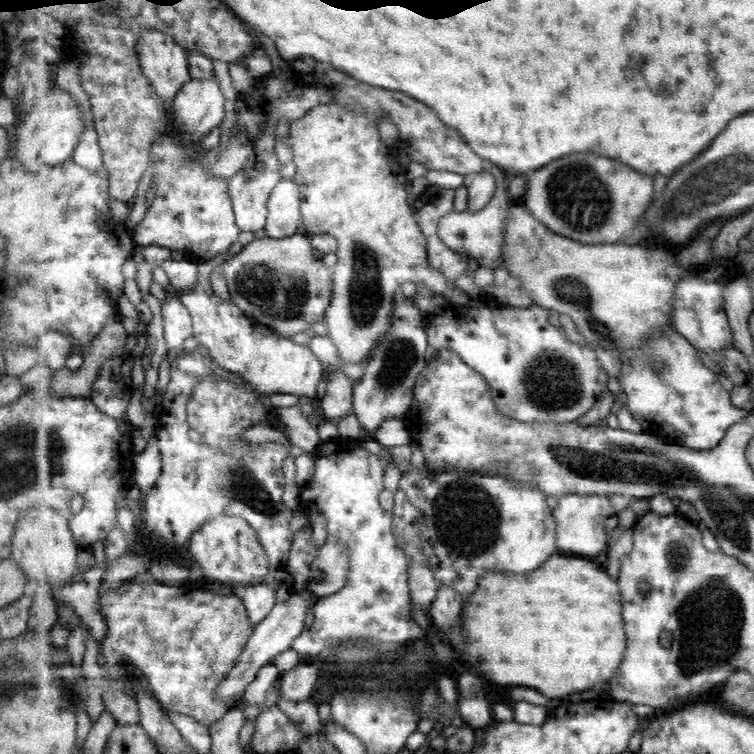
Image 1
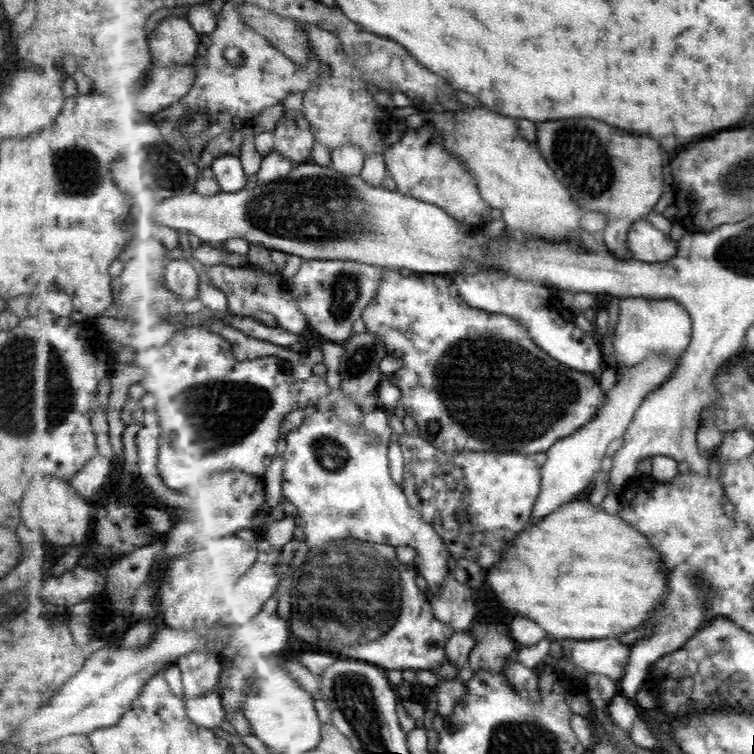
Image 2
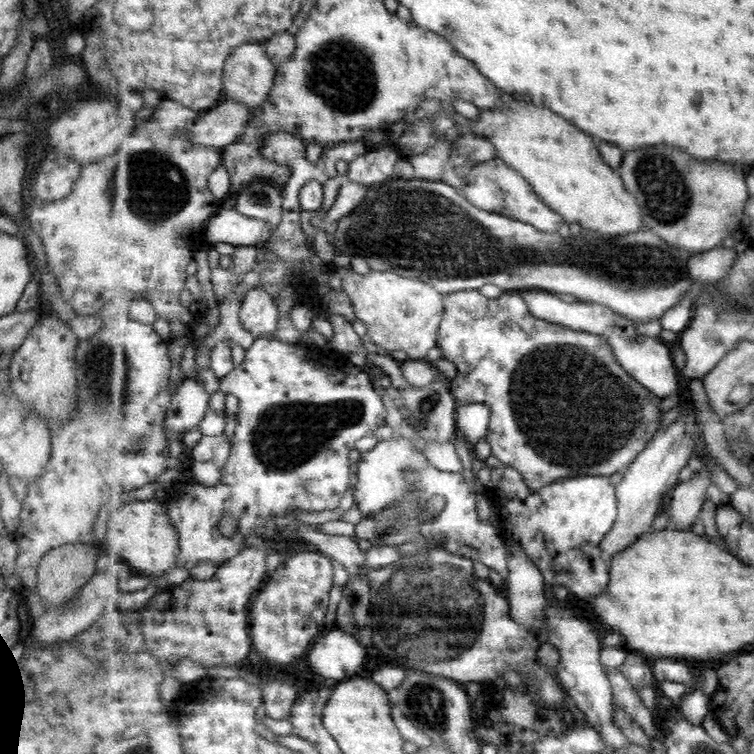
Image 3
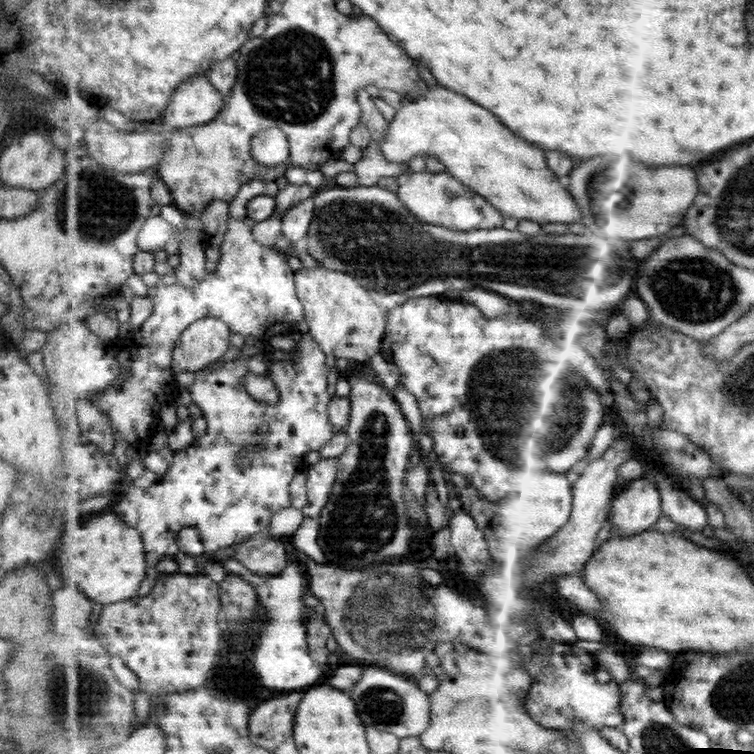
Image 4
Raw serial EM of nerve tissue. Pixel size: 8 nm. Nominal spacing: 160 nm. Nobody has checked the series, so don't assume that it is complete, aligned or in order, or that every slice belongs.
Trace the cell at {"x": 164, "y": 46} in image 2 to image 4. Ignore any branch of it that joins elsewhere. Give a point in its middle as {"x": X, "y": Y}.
{"x": 198, "y": 102}

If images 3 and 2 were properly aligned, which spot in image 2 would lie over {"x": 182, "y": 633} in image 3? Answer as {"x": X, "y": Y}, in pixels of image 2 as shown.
{"x": 104, "y": 627}

